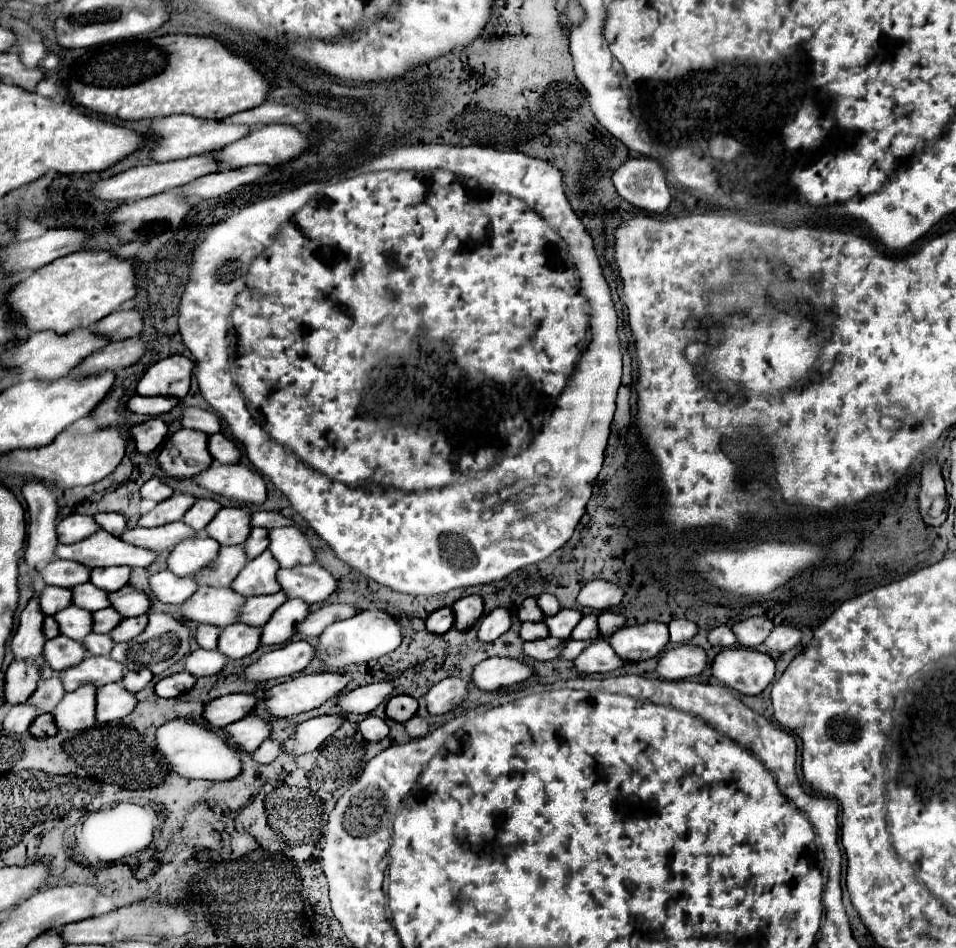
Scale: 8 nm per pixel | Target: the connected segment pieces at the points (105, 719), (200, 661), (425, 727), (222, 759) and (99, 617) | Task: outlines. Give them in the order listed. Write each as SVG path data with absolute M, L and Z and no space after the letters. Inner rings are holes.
M109 683L97 689L97 723L109 723L127 717L137 705L133 693L123 689L119 683Z
M195 649L187 655L183 669L195 677L205 677L205 675L215 675L219 673L227 663L227 657L223 657L219 651L205 651L205 649Z
M415 715L415 717L411 717L411 719L405 723L405 731L407 731L409 737L419 739L419 737L423 737L423 735L429 733L429 723L427 723L423 717Z
M173 719L157 729L155 737L159 753L165 757L167 767L187 779L209 779L209 781L227 781L241 773L239 753L231 749L217 733L209 731L203 725L195 725L187 719Z
M101 609L93 613L93 633L109 633L111 629L115 629L115 625L121 621L123 617L113 609Z

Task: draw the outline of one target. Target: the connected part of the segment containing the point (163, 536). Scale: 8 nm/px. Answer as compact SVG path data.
M175 521L171 525L163 525L163 527L153 527L153 529L129 529L123 533L123 541L131 543L135 547L143 547L143 549L151 549L155 553L167 551L171 549L175 543L187 539L187 537L195 537L195 531L189 529L183 521Z

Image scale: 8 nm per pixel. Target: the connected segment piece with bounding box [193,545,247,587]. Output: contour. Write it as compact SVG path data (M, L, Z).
M233 545L233 547L221 547L219 557L215 563L207 565L203 573L195 573L193 579L197 585L211 585L211 587L229 587L233 579L239 575L239 571L245 567L245 551L243 545Z

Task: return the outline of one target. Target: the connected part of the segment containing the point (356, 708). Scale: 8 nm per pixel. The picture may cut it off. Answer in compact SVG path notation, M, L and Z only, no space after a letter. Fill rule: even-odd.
M371 683L365 687L357 687L353 691L347 691L345 695L341 695L341 699L337 701L337 709L341 713L371 713L379 703L383 703L389 695L393 693L393 685L391 683Z

